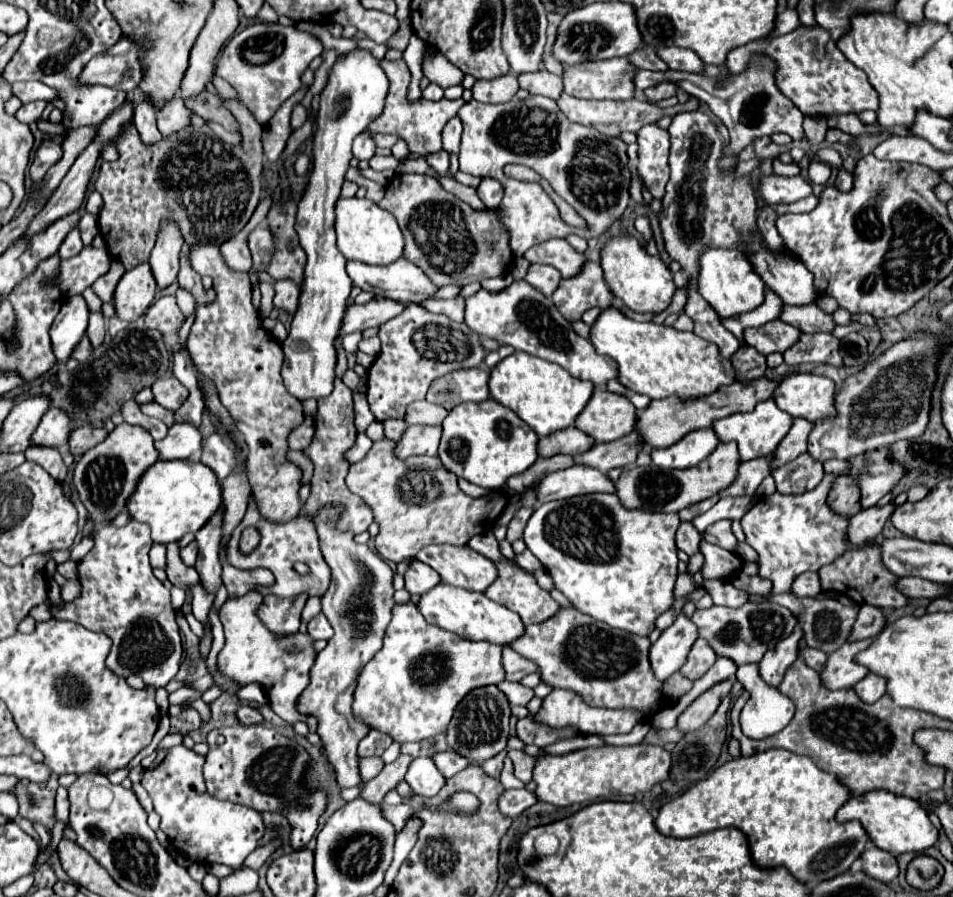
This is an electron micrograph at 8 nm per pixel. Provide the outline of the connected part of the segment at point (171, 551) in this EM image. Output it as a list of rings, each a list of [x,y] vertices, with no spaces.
[[[178,541],[174,543],[168,543],[166,545],[168,549],[168,579],[172,581],[172,585],[176,587],[182,587],[186,591],[186,587],[190,587],[190,583],[198,583],[198,573],[194,567],[188,567],[184,565],[184,561],[180,559],[180,547],[178,547]]]

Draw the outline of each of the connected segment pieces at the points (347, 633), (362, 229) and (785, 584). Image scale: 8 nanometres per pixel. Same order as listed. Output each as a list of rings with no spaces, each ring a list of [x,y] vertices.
[[[328,503],[320,507],[312,519],[320,537],[322,555],[332,569],[332,583],[322,595],[320,603],[322,613],[334,629],[334,635],[328,645],[316,655],[314,667],[310,671],[310,685],[298,699],[298,711],[314,715],[318,719],[318,735],[326,747],[328,761],[336,771],[336,783],[340,787],[356,787],[362,783],[356,747],[370,729],[362,727],[362,723],[354,723],[354,717],[350,715],[352,691],[358,671],[382,647],[382,637],[390,623],[390,613],[394,607],[394,571],[368,545],[358,545],[352,531],[338,529],[338,521],[344,511],[346,507],[342,503]]]
[[[340,197],[336,203],[336,235],[338,235],[338,249],[346,259],[370,263],[370,265],[390,265],[402,257],[402,231],[388,211],[382,211],[376,203],[368,199]]]
[[[824,475],[812,491],[802,495],[772,493],[758,499],[756,505],[742,517],[746,543],[758,553],[758,575],[772,581],[772,595],[790,591],[794,575],[820,569],[820,565],[812,563],[830,563],[848,551],[844,541],[848,519],[836,515],[826,503],[826,495],[834,479],[836,475]]]

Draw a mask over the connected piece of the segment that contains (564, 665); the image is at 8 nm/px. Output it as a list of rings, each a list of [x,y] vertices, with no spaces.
[[[562,607],[558,611],[558,615],[550,617],[548,621],[524,627],[522,637],[518,637],[516,641],[512,641],[508,645],[514,651],[518,651],[522,657],[536,663],[542,683],[546,683],[550,687],[560,687],[560,689],[572,689],[578,695],[582,695],[582,699],[586,703],[590,703],[592,707],[608,707],[608,709],[634,707],[640,711],[648,711],[656,703],[656,699],[662,695],[662,683],[658,679],[654,679],[654,675],[650,671],[650,663],[648,663],[650,641],[646,637],[626,633],[622,629],[614,629],[576,609]]]

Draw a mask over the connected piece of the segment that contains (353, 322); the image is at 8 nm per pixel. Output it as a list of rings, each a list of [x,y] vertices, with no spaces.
[[[372,299],[366,305],[348,305],[344,321],[342,321],[342,333],[354,333],[364,331],[368,327],[380,327],[394,315],[400,315],[404,311],[404,305],[392,301],[392,299]]]

